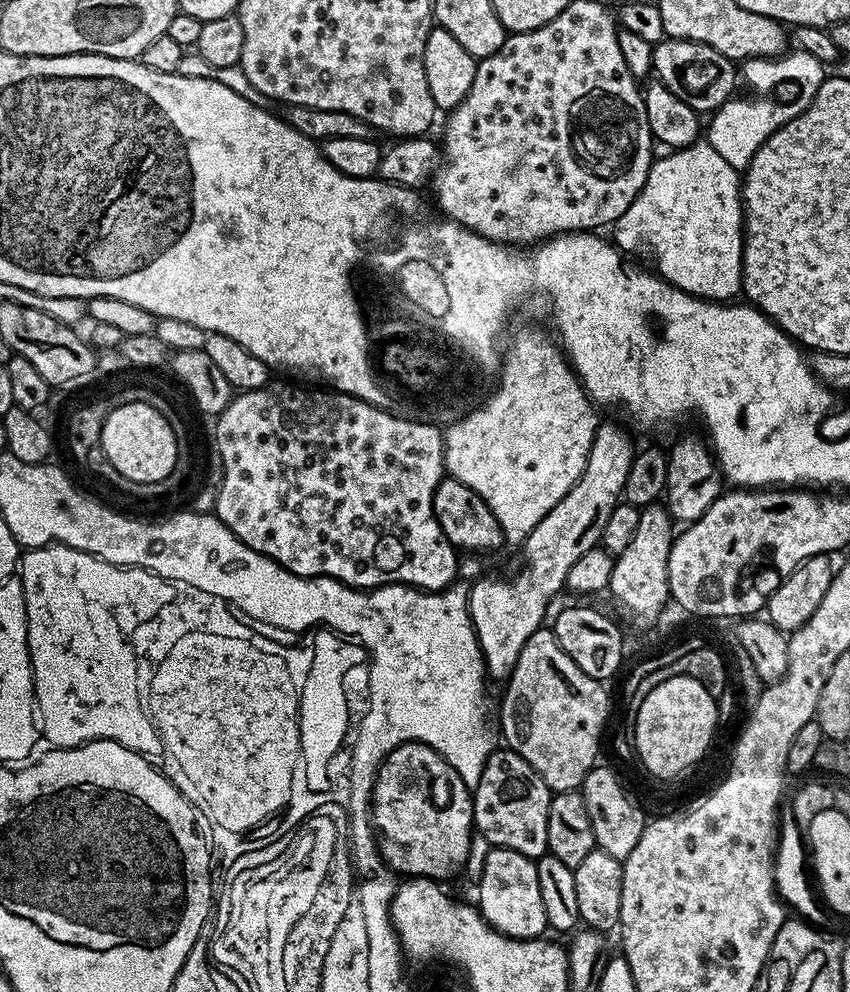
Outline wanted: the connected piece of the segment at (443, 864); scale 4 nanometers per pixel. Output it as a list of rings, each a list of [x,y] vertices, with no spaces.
[[[403,744],[384,759],[372,791],[372,818],[375,831],[383,837],[379,846],[388,867],[401,877],[431,878],[444,882],[447,876],[454,875],[468,860],[474,837],[472,792],[464,785],[460,775],[448,765],[447,759],[425,744]]]

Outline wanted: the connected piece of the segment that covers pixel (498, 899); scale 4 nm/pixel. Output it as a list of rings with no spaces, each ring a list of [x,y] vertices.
[[[489,847],[480,872],[478,907],[484,921],[494,930],[515,940],[534,940],[545,935],[548,928],[546,910],[542,910],[542,890],[538,890],[536,860],[509,848]]]

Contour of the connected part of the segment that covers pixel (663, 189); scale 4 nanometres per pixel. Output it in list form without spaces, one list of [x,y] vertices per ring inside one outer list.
[[[695,142],[684,148],[669,151],[667,154],[669,156],[664,156],[661,160],[660,157],[653,159],[652,169],[648,172],[642,190],[634,198],[634,202],[630,202],[627,210],[617,218],[611,229],[611,232],[613,231],[611,239],[624,254],[636,252],[639,248],[649,248],[653,258],[656,259],[655,271],[663,276],[667,284],[673,284],[678,290],[687,292],[689,296],[698,296],[713,302],[731,301],[741,295],[744,283],[744,206],[741,197],[741,173],[734,166],[730,166],[730,162],[726,162],[726,158],[722,158],[722,154],[718,154],[718,150],[714,150],[714,146],[707,142]]]

